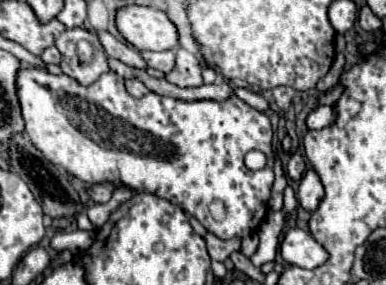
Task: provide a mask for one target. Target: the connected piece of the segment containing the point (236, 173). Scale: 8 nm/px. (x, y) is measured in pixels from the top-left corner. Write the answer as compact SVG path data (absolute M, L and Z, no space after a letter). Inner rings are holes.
M22 68L18 72L18 98L22 116L26 122L26 134L34 146L54 164L64 166L72 176L88 182L112 182L122 184L134 192L148 192L168 202L174 202L190 216L194 216L208 232L222 240L246 238L258 230L268 214L268 200L274 182L274 152L272 152L272 124L264 112L250 108L238 96L224 102L200 100L182 102L148 92L142 98L134 98L124 88L124 78L114 74L102 74L94 84L80 86L74 78L60 74L52 76L46 70ZM250 150L262 150L268 158L266 166L252 172L244 166L244 154ZM220 200L226 208L224 220L214 220L210 204Z

